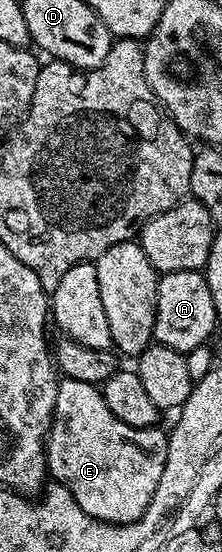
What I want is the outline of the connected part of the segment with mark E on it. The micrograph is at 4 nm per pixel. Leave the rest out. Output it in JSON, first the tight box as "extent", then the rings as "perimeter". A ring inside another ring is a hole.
{"extent":[45,379,168,524],"perimeter":[[[60,379],[55,413],[51,419],[51,428],[47,431],[45,445],[48,473],[70,490],[77,506],[81,506],[81,510],[85,510],[85,514],[94,520],[106,520],[109,524],[131,524],[141,518],[141,514],[145,514],[167,465],[168,433],[161,429],[159,426],[129,426],[121,422],[121,418],[117,418],[109,406],[105,406],[105,398],[96,385]]]}

